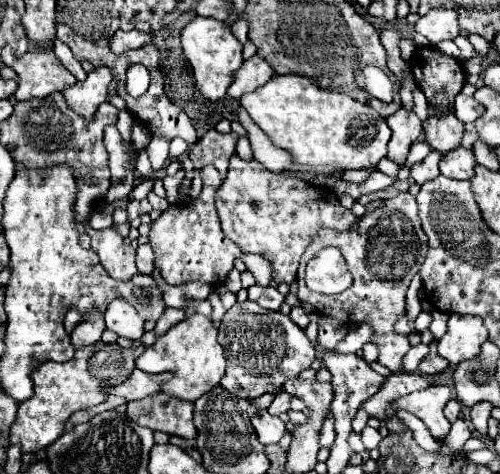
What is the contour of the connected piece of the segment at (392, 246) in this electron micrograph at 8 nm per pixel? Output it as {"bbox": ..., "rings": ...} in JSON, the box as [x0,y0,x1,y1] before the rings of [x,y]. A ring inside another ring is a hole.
{"bbox":[299,191,427,371],"rings":[[[405,191],[395,195],[393,199],[385,199],[383,207],[365,213],[359,221],[351,227],[351,231],[335,231],[335,229],[321,229],[309,249],[305,251],[301,265],[299,265],[299,301],[311,303],[319,313],[339,319],[341,323],[361,323],[367,321],[373,325],[375,335],[371,337],[373,343],[379,347],[379,363],[391,371],[401,371],[401,359],[409,351],[409,341],[403,335],[395,335],[393,323],[397,315],[405,313],[405,293],[419,271],[427,253],[427,235],[421,229],[421,221],[417,215],[417,201],[415,197]],[[323,247],[337,247],[345,261],[349,261],[349,271],[353,275],[353,285],[337,295],[321,295],[307,289],[305,283],[306,265]]]}

